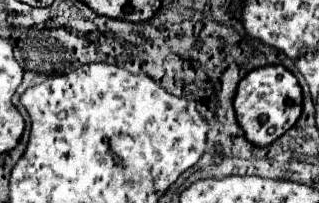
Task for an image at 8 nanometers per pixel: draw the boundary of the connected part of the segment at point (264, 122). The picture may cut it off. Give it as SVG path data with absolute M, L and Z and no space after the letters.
M281 64L255 68L239 82L237 96L235 96L235 112L239 124L243 126L247 138L253 144L269 146L271 142L275 142L297 122L301 110L303 110L301 86L297 78Z

